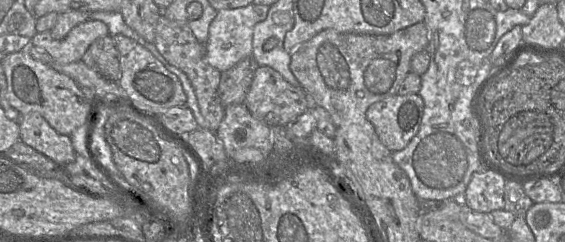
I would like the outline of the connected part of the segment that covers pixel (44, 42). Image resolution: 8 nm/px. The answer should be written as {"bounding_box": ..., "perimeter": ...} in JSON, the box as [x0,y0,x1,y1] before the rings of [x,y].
{"bounding_box":[32,19,109,64],"perimeter":[[[87,19],[73,27],[61,40],[52,37],[51,31],[37,32],[32,44],[47,51],[57,62],[68,64],[82,60],[88,47],[98,38],[109,34],[107,25],[99,20]]]}

